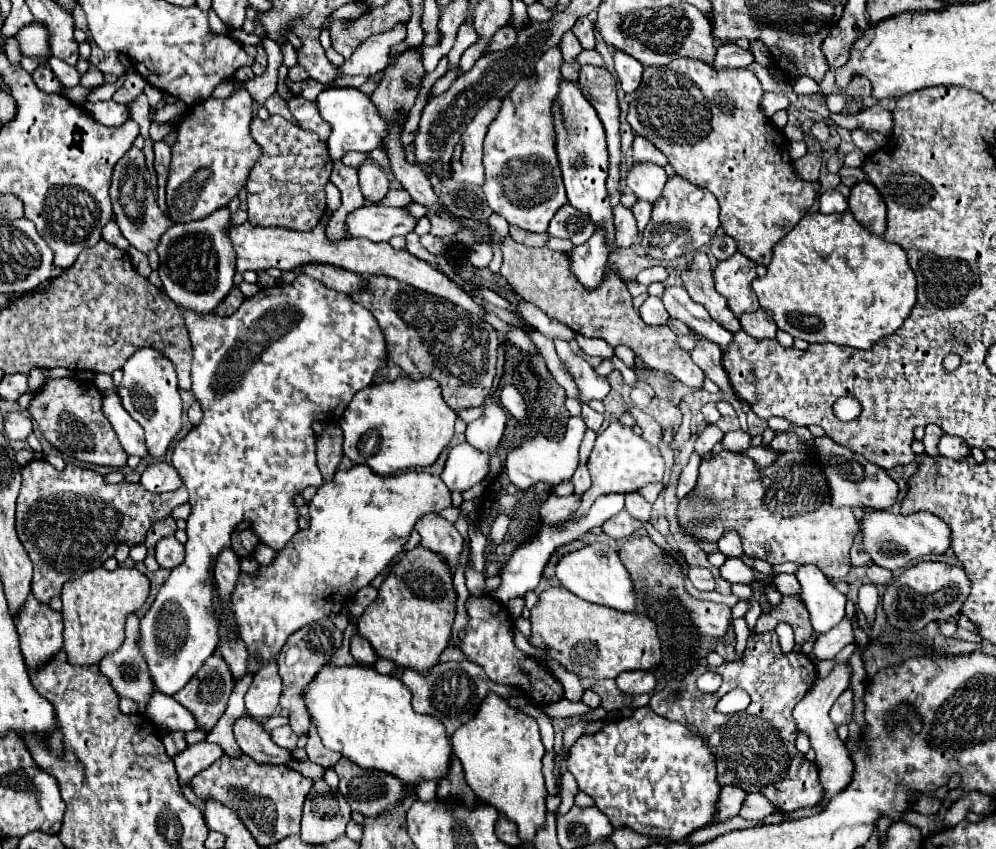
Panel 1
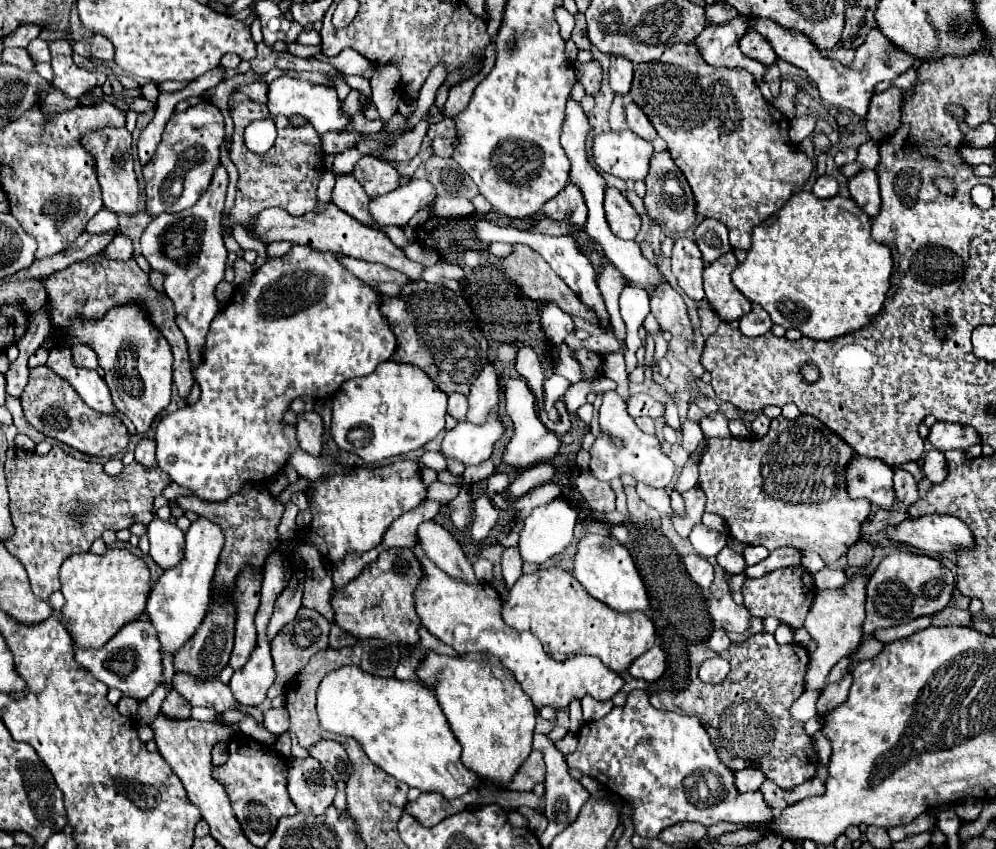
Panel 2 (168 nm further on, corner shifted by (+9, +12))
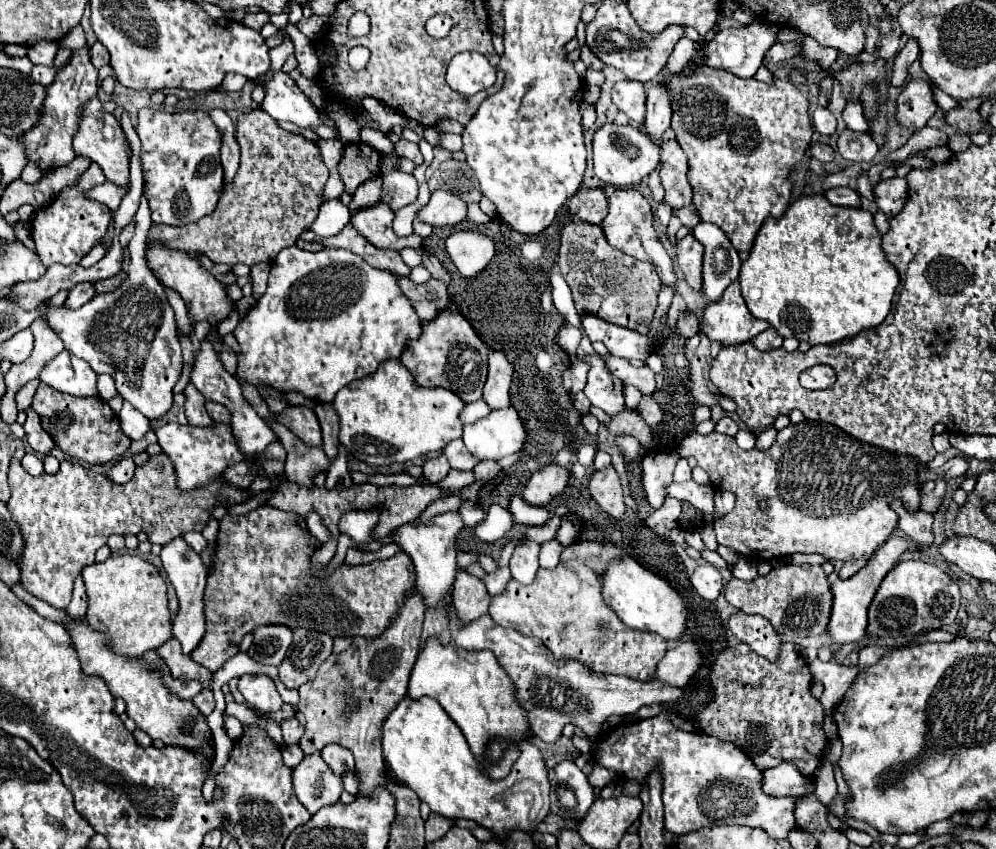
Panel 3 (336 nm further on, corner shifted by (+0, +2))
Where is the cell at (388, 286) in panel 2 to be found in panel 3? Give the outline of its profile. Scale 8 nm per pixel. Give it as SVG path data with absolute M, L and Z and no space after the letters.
M397 276L397 284L399 284L401 292L409 298L413 310L417 312L417 316L423 322L433 320L437 310L441 310L441 308L445 308L449 304L447 286L441 280L431 278L425 284L415 284L405 276Z

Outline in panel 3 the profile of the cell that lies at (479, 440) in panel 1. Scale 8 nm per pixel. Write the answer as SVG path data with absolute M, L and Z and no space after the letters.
M491 352L489 356L489 378L483 388L483 400L491 410L509 408L509 386L513 368L503 352Z

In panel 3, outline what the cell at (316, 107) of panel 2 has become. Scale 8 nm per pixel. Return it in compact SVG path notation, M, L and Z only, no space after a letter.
M267 72L265 76L255 78L255 82L267 88L263 110L277 122L291 122L299 128L323 126L321 112L285 72Z

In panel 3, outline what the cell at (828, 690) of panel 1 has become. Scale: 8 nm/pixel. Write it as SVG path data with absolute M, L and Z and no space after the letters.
M889 538L869 560L865 568L861 568L855 576L847 580L837 580L833 590L833 606L831 606L831 618L827 624L827 634L833 638L833 642L847 644L847 642L859 642L867 634L867 610L875 598L875 592L879 590L879 584L883 582L885 574L897 564L899 556L907 550L907 542L903 538Z

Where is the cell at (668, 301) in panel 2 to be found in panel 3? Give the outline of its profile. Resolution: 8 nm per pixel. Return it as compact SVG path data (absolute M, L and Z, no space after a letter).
M617 188L609 196L609 214L607 214L605 222L601 222L601 228L603 228L607 240L613 248L617 248L623 254L629 254L641 262L651 262L655 266L659 278L661 278L661 284L677 290L677 278L675 278L673 262L671 262L669 254L665 252L661 240L657 238L657 232L653 228L651 206L637 190L619 190Z

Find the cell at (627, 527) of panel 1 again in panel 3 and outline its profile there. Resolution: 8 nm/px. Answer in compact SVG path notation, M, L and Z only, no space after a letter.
M613 466L599 470L591 476L589 482L591 498L613 518L621 518L625 514L625 502L623 502L623 490L619 484L619 476L613 470Z

